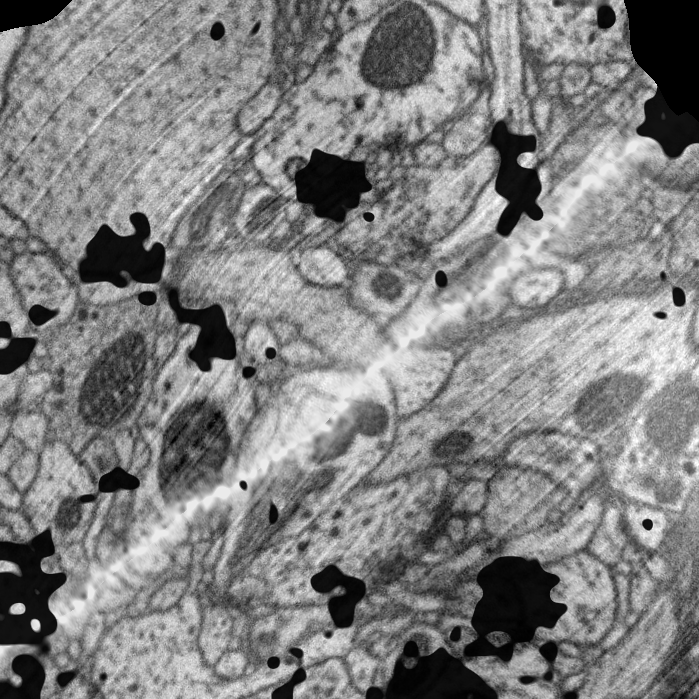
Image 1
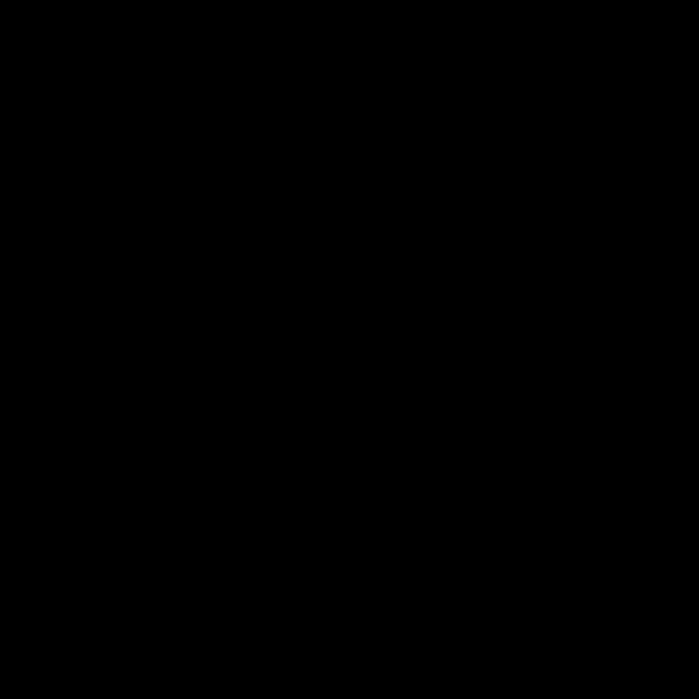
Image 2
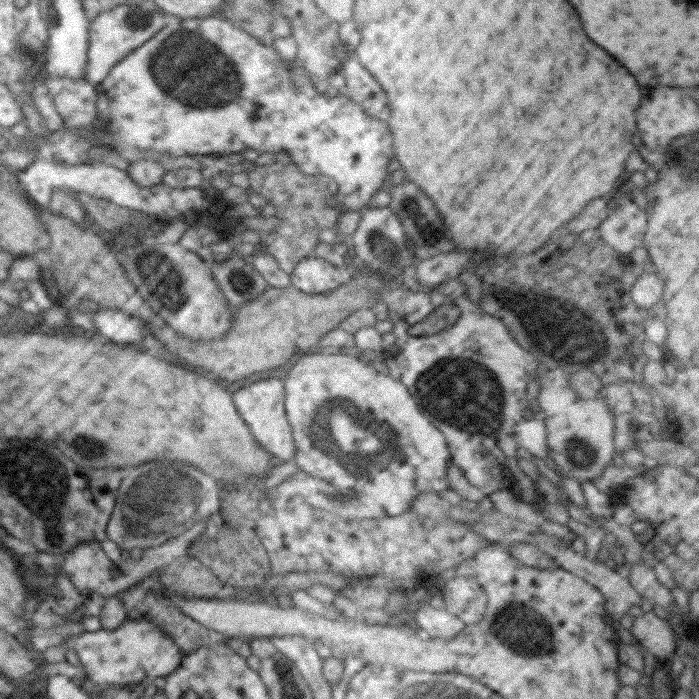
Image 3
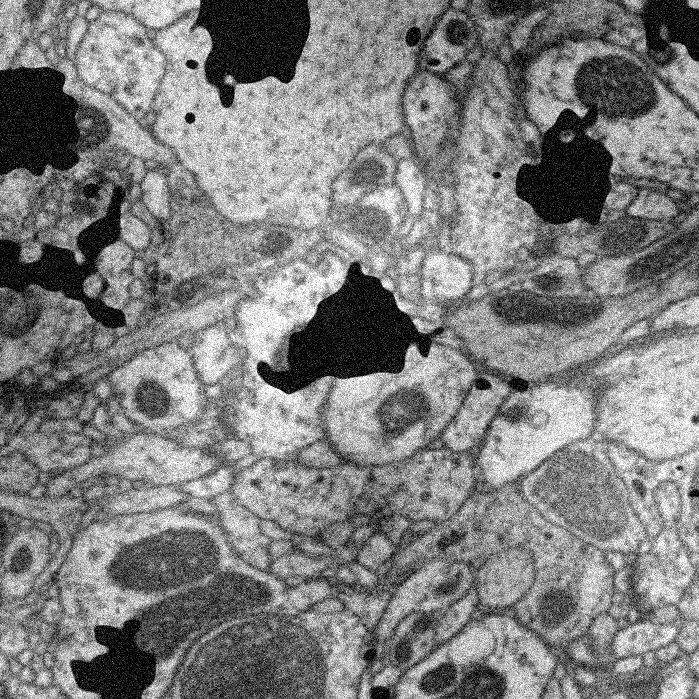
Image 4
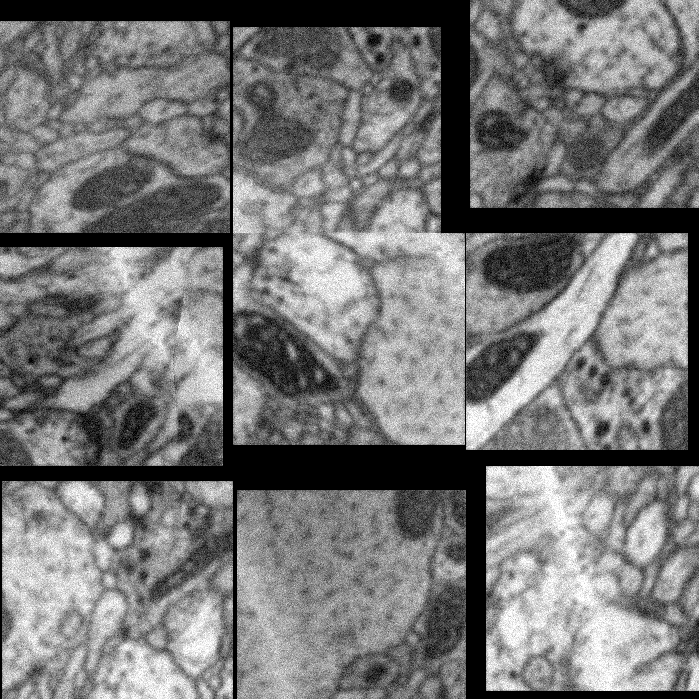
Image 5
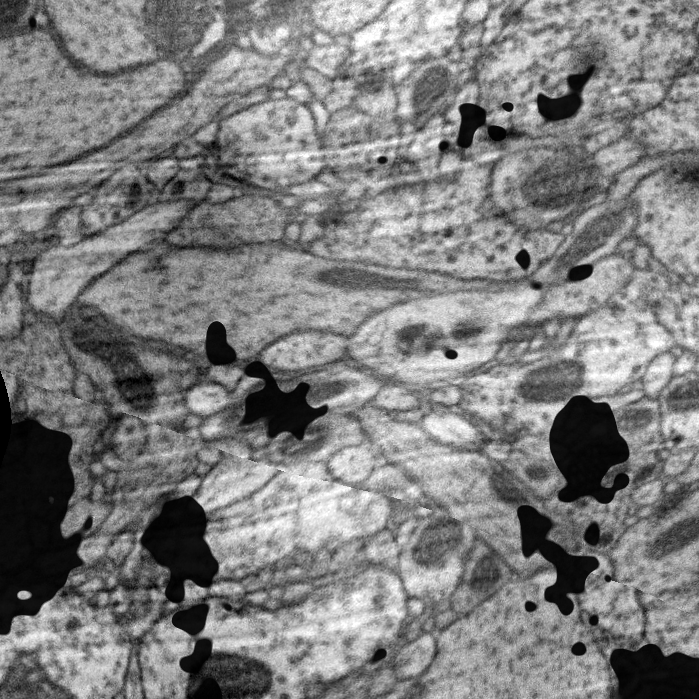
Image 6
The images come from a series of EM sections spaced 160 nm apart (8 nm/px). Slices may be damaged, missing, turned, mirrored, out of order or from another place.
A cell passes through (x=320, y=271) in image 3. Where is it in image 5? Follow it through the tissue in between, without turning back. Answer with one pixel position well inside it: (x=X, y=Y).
(x=645, y=539)

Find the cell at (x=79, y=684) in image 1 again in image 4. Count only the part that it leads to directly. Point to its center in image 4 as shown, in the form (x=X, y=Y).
(x=23, y=560)

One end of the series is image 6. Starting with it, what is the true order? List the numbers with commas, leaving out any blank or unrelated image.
6, 1, 3, 4, 5

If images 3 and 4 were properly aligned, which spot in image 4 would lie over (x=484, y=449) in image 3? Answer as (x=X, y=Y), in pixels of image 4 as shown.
(x=233, y=394)

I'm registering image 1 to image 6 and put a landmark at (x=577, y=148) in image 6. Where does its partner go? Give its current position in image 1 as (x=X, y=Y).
(x=252, y=681)

